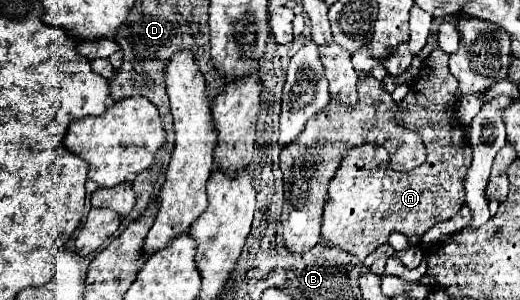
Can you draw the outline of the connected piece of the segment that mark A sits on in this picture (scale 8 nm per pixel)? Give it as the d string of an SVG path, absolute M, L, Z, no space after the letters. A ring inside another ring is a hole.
M435 49L423 61L419 79L411 85L409 95L397 111L397 121L417 131L423 141L427 141L427 161L403 173L403 177L393 177L387 151L377 143L363 143L347 149L329 183L325 199L321 239L327 245L353 253L359 261L365 261L375 247L387 243L391 233L397 231L407 237L421 237L431 227L429 219L433 221L433 217L437 217L437 221L445 221L459 211L465 199L463 179L471 165L471 149L469 161L463 161L467 145L463 141L451 141L455 133L455 93L457 81L449 73L449 55Z

